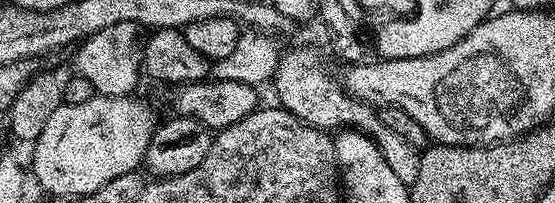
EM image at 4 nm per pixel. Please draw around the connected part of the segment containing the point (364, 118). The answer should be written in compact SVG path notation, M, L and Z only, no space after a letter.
M290 48L283 52L274 74L272 85L278 93L277 102L294 116L300 117L319 130L336 131L341 127L359 129L369 135L381 150L381 155L392 168L392 173L409 187L416 181L420 169L419 148L408 144L401 136L384 125L379 112L361 99L344 90L343 84L332 79L332 69L323 57L312 49Z

